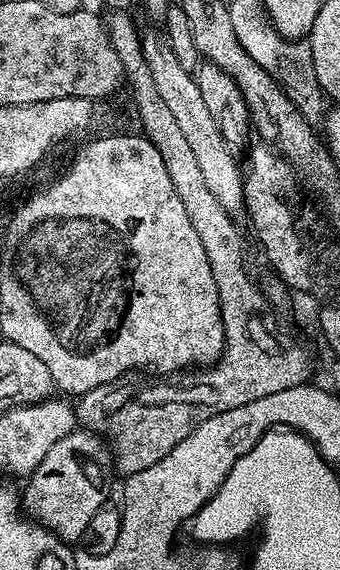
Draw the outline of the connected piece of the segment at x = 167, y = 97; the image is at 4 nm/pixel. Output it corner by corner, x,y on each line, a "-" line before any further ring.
146,33
141,39
141,47
147,60
147,68
151,68
151,77
155,80
155,89
163,96
163,104
167,104
171,116
179,124
179,129
187,136
187,144
191,144
191,152
195,152
195,160
203,172
203,184
211,190
215,200
223,206
230,216
240,215
245,208
245,186
243,170
238,159
227,150
227,144
220,135
219,126
215,124
210,110
203,104
202,93
196,77
184,66
178,55
172,54
168,45
160,37

